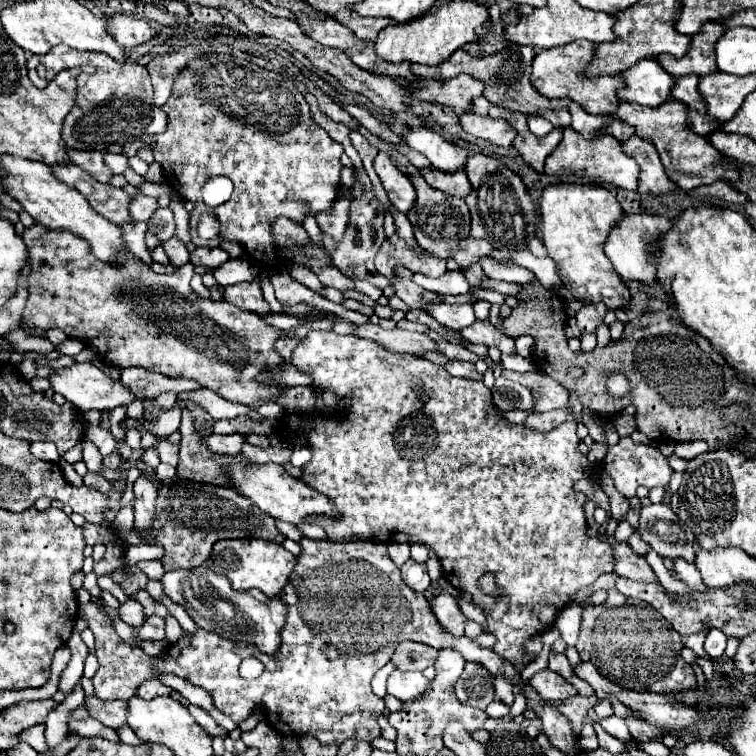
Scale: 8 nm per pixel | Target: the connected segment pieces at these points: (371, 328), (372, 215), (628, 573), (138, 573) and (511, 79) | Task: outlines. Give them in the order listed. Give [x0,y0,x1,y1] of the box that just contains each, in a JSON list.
[[356,322,440,356],[332,170,390,286],[608,538,658,584],[108,566,148,596],[412,46,572,116]]

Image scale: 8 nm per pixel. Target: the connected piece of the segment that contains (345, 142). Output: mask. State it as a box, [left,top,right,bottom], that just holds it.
[310,108,362,168]

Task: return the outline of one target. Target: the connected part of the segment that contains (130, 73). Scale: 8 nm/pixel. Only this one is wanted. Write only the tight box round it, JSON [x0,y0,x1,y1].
[28,44,168,152]

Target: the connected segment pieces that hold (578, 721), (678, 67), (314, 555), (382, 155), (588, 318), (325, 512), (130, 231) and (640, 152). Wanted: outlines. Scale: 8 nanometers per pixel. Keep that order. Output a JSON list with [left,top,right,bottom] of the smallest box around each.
[[554,696,598,734],[656,22,726,76],[80,538,516,744],[374,152,416,214],[576,302,606,332],[228,464,340,526],[122,222,152,266],[622,136,678,196]]

